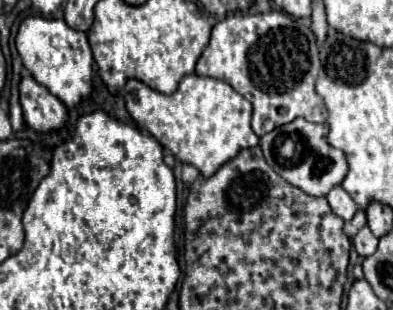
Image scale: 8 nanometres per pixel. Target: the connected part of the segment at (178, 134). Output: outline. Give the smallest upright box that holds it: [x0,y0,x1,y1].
[124,74,260,178]

